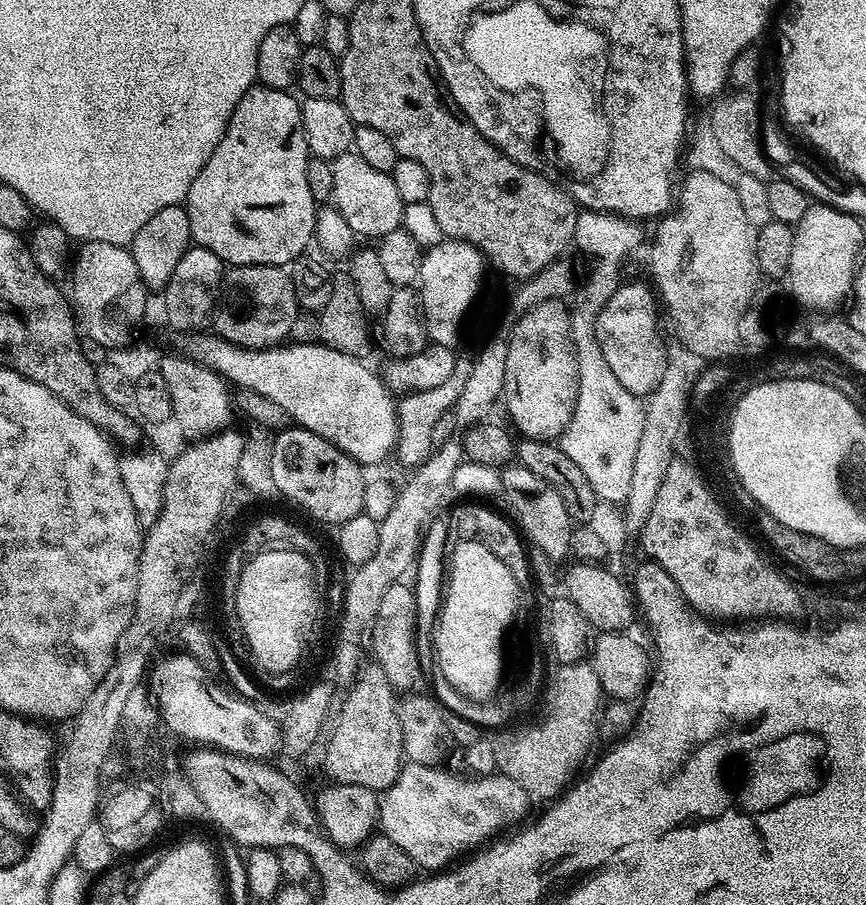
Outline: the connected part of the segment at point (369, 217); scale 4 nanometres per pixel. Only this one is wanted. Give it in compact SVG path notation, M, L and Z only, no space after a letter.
M354 150L343 152L331 161L330 168L331 203L357 237L379 238L402 227L405 202L402 194L398 194L398 186L394 186L394 178L389 173L372 169Z

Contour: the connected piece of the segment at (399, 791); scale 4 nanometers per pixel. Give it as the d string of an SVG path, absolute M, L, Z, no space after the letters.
M405 763L392 787L385 788L379 797L379 831L406 850L420 870L445 869L461 854L477 849L504 830L499 828L515 825L515 820L526 815L530 807L526 790L514 778L493 774L463 780L442 769L431 764Z

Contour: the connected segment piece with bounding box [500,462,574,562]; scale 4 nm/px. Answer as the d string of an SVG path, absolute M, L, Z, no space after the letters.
M518 462L500 469L500 490L502 500L508 503L507 511L511 519L526 537L527 543L535 548L546 550L546 554L550 554L552 560L563 561L563 556L569 555L568 543L574 521L566 510L566 502L562 494L558 494L558 490L550 481L538 478L538 474L523 468Z

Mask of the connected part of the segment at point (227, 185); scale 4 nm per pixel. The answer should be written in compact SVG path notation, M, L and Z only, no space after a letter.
M253 86L246 94L242 94L242 102L238 102L238 106L234 106L232 117L226 126L226 134L222 138L222 142L218 142L218 146L214 146L214 154L210 154L206 166L202 166L198 178L194 178L194 186L190 186L188 191L186 207L188 209L188 217L190 218L192 244L195 247L205 248L214 254L218 254L218 258L223 260L225 265L279 264L281 266L288 266L301 259L307 253L304 251L307 250L308 243L310 245L313 243L316 235L318 203L316 204L316 196L312 193L312 184L308 181L310 153L304 127L302 126L301 101L299 99L295 100L291 96L292 94L291 91L283 88L265 88L263 86Z

